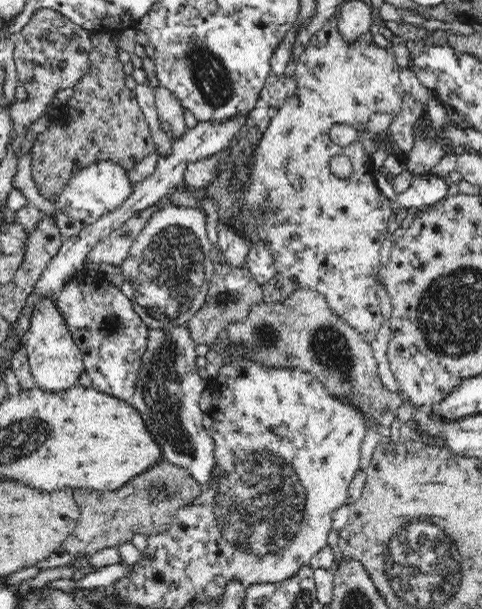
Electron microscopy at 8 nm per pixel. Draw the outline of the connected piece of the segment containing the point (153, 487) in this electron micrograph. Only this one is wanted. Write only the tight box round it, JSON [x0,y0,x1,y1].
[60,458,201,561]

